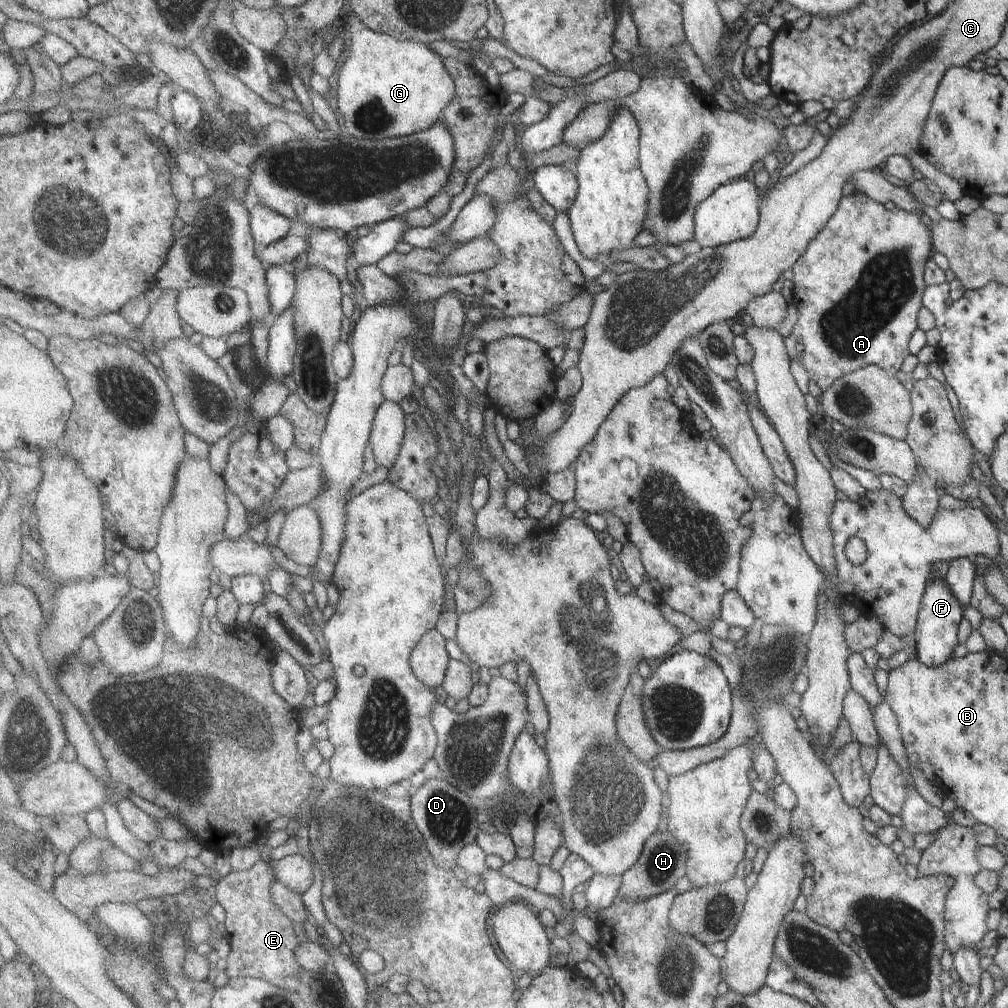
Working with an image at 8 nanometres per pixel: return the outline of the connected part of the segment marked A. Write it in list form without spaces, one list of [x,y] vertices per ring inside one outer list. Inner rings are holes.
[[[856,191],[851,196],[841,197],[835,213],[826,221],[825,226],[819,230],[819,234],[807,244],[805,252],[801,254],[801,257],[791,268],[791,272],[793,273],[793,278],[791,278],[793,282],[792,295],[794,305],[797,308],[797,322],[793,324],[789,336],[782,338],[783,346],[789,360],[798,362],[805,370],[807,378],[813,381],[821,392],[825,388],[829,388],[829,384],[833,380],[840,378],[843,374],[848,374],[849,372],[863,368],[863,366],[877,366],[884,372],[887,372],[889,376],[895,377],[903,359],[908,356],[907,340],[909,340],[909,336],[911,336],[913,330],[917,328],[916,315],[922,307],[921,294],[923,294],[924,290],[922,275],[925,262],[930,259],[929,252],[931,250],[929,232],[927,232],[925,219],[922,217],[911,212],[905,212],[905,210],[900,210],[896,207],[893,210],[885,210],[881,204],[870,200],[867,196],[859,194]],[[797,342],[803,348],[801,353],[797,353],[794,348]]]

